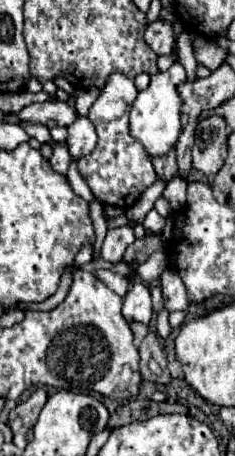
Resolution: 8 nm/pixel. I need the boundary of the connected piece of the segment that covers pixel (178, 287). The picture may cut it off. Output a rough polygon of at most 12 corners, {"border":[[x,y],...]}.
{"border":[[173,270],[161,274],[165,310],[187,310],[183,280]]}

